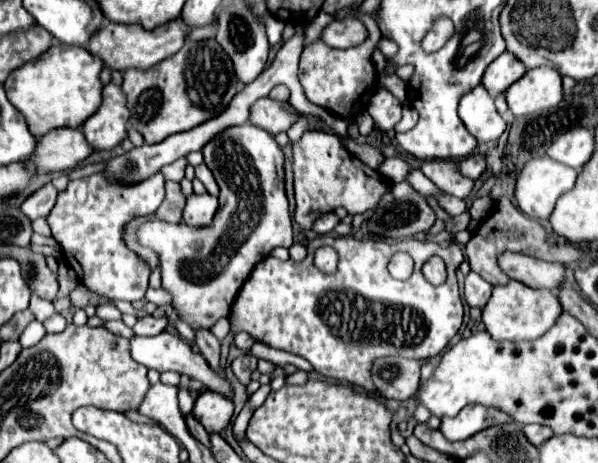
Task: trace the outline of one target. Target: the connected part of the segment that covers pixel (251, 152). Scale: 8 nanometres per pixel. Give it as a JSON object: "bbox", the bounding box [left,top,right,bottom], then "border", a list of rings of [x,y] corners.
{"bbox":[138,123,292,329],"border":[[[244,123],[222,131],[216,139],[204,145],[202,153],[204,163],[214,173],[214,179],[220,187],[220,209],[214,217],[214,223],[210,227],[192,229],[184,223],[168,225],[158,221],[146,221],[138,231],[138,241],[146,247],[156,249],[156,253],[160,255],[162,285],[172,293],[178,317],[186,321],[192,329],[210,329],[218,319],[228,317],[240,287],[244,285],[256,263],[268,257],[272,249],[292,245],[292,219],[284,191],[284,153],[274,137],[260,127]]]}

